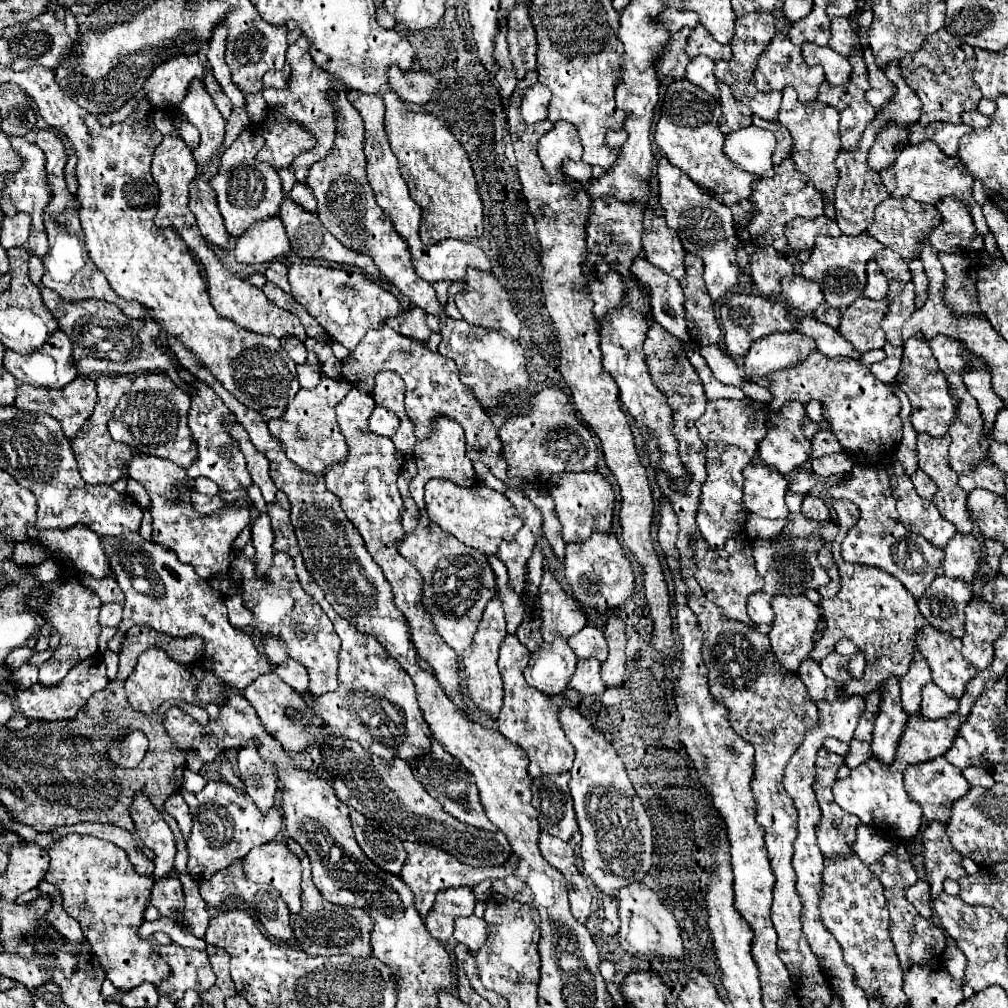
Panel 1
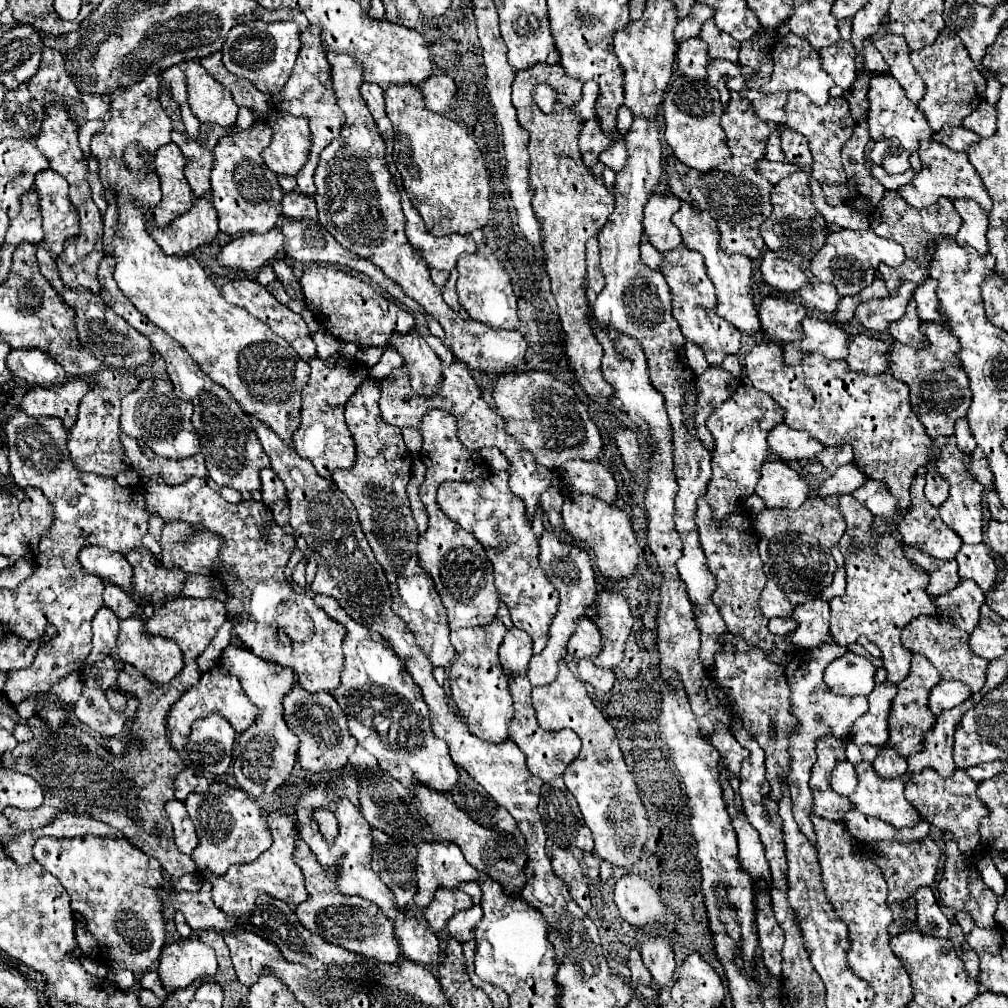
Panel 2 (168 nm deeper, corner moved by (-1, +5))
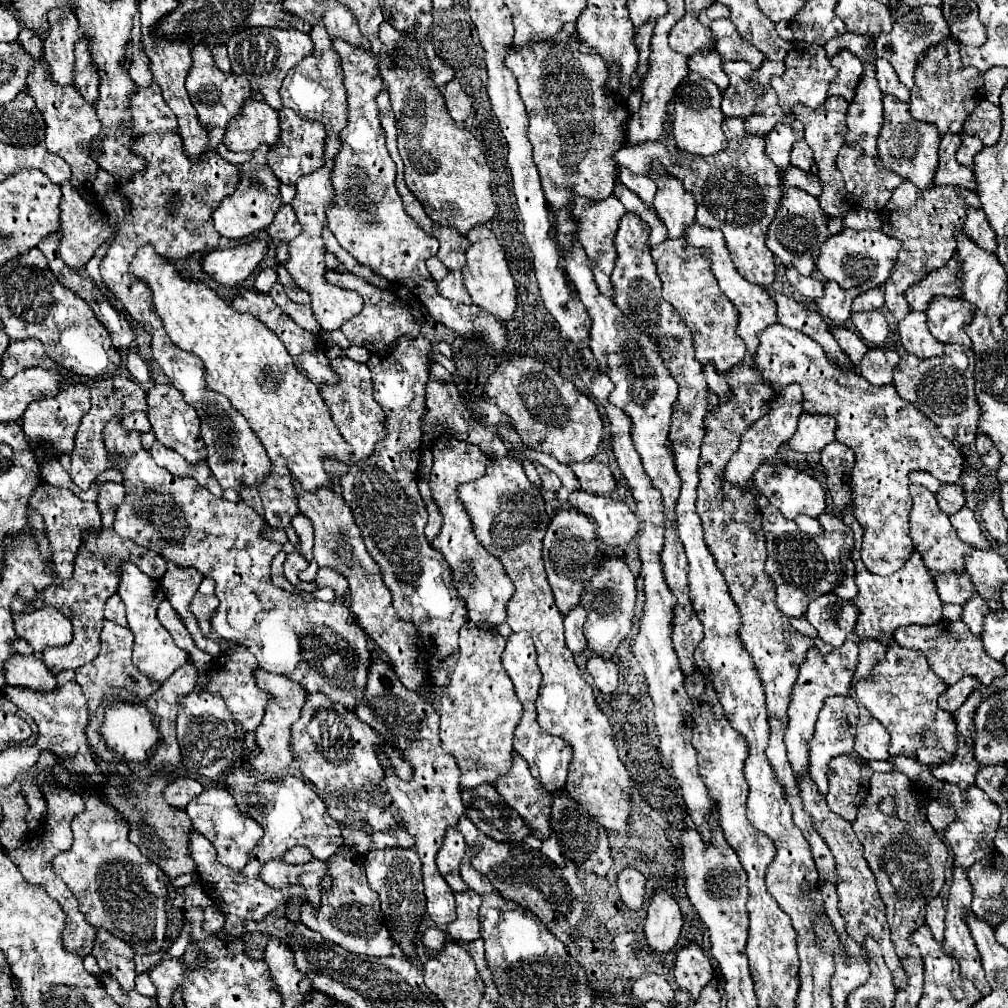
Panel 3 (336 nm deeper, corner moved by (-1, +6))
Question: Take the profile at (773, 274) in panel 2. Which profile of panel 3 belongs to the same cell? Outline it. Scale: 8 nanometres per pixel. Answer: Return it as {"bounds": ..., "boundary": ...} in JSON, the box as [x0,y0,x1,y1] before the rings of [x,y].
{"bounds":[786,269,824,299],"boundary":[[[786,269],[786,277],[788,281],[808,299],[820,299],[824,297],[824,285],[820,281],[816,281],[814,277],[802,277],[798,275],[794,269]]]}

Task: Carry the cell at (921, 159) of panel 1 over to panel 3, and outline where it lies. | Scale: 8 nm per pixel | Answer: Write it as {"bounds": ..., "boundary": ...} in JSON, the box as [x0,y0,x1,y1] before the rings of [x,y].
{"bounds":[934,135,976,191],"boundary":[[[944,135],[940,141],[940,167],[936,171],[934,185],[954,185],[976,191],[976,177],[972,169],[958,165],[956,151],[962,143],[962,135]]]}

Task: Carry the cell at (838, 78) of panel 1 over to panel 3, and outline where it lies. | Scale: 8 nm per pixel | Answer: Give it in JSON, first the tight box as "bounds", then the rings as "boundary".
{"bounds":[828,49,864,103],"boundary":[[[848,49],[840,51],[836,57],[830,59],[832,65],[838,69],[838,75],[834,81],[830,81],[830,87],[828,87],[828,95],[838,95],[838,97],[844,97],[848,103],[854,101],[854,93],[856,93],[856,87],[862,79],[862,73],[864,73],[864,65],[862,61],[850,53]]]}

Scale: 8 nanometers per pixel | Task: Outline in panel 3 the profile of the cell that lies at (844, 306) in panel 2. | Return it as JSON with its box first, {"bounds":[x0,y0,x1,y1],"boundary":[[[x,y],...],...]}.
{"bounds":[852,309,888,345],"boundary":[[[880,309],[870,313],[854,313],[852,321],[864,341],[868,341],[870,345],[882,345],[888,337],[888,321]]]}

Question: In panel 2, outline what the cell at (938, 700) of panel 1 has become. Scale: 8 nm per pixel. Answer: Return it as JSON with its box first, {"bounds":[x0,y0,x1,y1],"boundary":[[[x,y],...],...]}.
{"bounds":[928,682,970,716],"boundary":[[[938,682],[932,690],[930,690],[930,698],[928,698],[928,706],[930,712],[934,716],[938,716],[944,710],[950,710],[958,704],[962,704],[966,698],[970,698],[970,688],[962,682]]]}

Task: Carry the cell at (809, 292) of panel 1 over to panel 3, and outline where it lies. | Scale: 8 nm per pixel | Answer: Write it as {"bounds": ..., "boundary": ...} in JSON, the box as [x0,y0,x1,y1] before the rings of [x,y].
{"bounds":[818,283,858,323],"boundary":[[[826,283],[826,293],[818,301],[818,309],[824,317],[844,323],[850,319],[850,305],[858,297],[858,289],[842,289],[838,283]]]}

